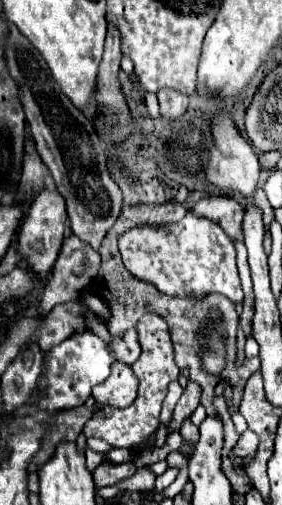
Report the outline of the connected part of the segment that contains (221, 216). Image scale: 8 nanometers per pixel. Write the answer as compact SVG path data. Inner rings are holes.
M228 196L202 198L192 206L192 214L216 222L232 240L242 236L242 204Z

